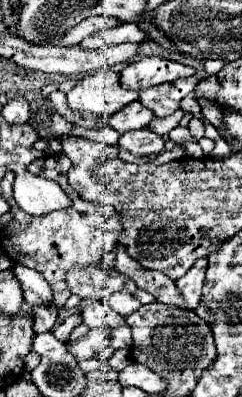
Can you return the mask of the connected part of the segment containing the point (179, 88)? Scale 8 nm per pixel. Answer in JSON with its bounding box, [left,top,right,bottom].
[138,75,198,117]

